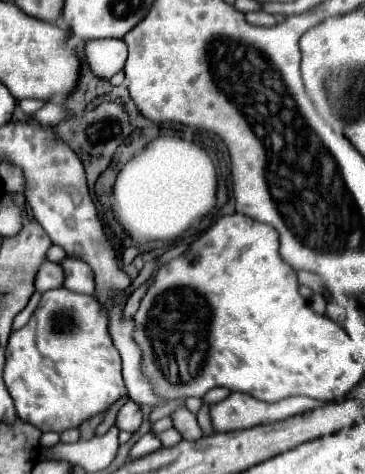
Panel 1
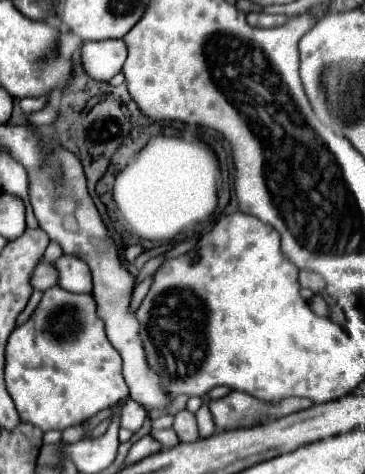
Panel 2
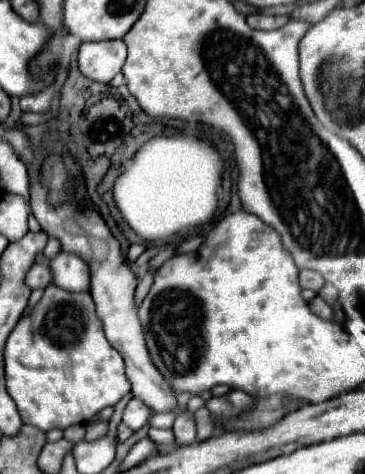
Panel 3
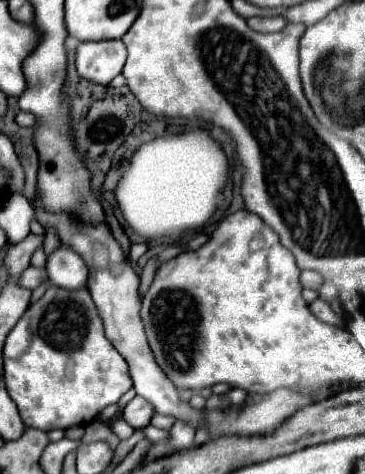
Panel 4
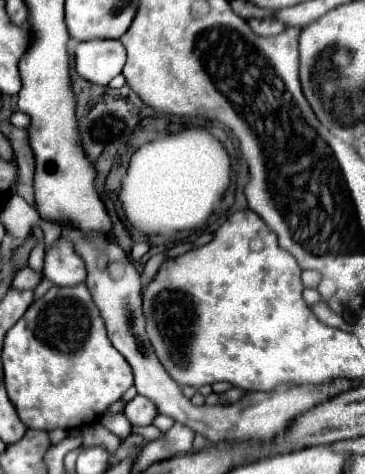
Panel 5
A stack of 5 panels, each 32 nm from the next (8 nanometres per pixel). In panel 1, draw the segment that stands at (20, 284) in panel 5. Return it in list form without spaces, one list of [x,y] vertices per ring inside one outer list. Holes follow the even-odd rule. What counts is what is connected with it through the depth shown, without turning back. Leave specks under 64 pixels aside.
[[[44,262],[36,276],[36,290],[46,292],[58,286],[64,286],[64,268],[58,262]]]

